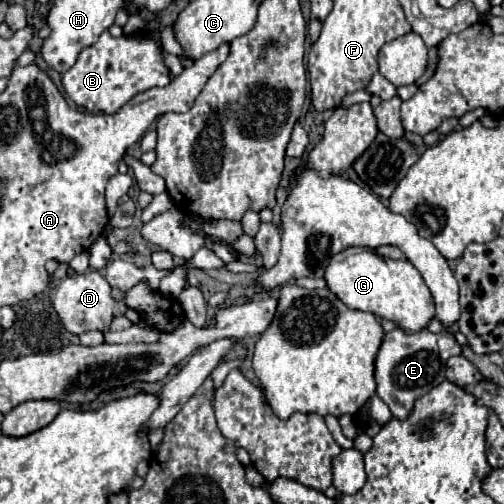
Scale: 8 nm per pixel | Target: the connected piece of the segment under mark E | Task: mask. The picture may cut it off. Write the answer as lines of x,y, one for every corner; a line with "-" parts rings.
399,328
385,332
385,338
379,346
375,358
375,382
377,382
377,396
389,406
391,414
399,420
411,412
411,404
431,388
445,380
445,366
451,356
459,356
461,346
449,330
441,334
431,334
429,330
419,330
407,334

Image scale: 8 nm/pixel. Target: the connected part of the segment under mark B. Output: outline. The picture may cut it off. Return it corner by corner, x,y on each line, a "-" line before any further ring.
107,30
99,36
99,40
93,46
85,48
79,54
75,66
61,76
63,88
69,94
69,98
77,106
93,114
115,114
135,94
155,86
167,86
169,80
169,70
163,64
161,50
151,38
143,38
139,34
113,38

